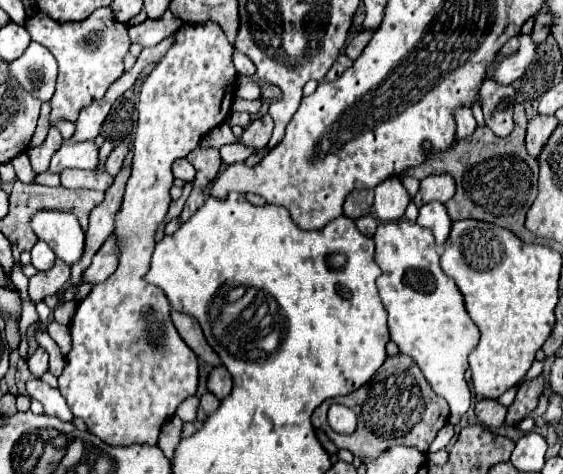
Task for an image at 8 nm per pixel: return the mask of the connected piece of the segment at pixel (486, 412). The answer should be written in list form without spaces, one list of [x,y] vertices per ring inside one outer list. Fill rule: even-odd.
[[[481,400],[481,402],[475,406],[475,416],[477,416],[477,420],[479,420],[483,426],[491,428],[491,430],[495,430],[495,428],[499,428],[499,426],[503,424],[505,412],[507,412],[507,408],[501,406],[501,404],[495,402],[495,400]]]

